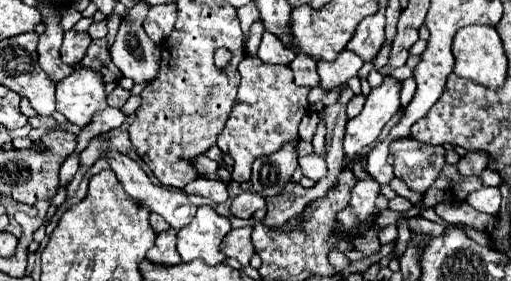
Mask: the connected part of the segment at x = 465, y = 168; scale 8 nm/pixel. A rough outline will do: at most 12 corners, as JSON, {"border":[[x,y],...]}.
{"border":[[467,152],[459,164],[463,176],[481,174],[487,168],[487,154]]}

